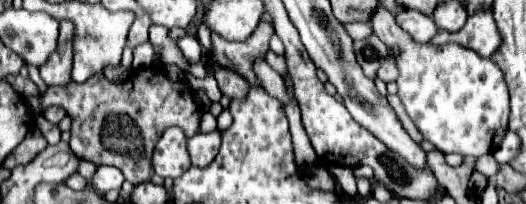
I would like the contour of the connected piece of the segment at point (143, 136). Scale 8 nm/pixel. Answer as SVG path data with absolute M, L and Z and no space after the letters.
M149 66L143 70L133 72L129 78L125 78L121 84L113 84L107 80L103 74L91 76L87 82L77 84L69 82L65 86L49 86L41 94L41 110L49 106L61 106L65 112L71 116L73 126L71 126L71 150L93 164L111 164L119 168L131 184L141 184L149 182L153 176L153 166L151 166L151 156L153 148L159 140L159 136L165 132L169 126L179 126L187 136L193 136L199 132L199 104L195 102L189 86L185 82L171 82L163 68L159 66Z

